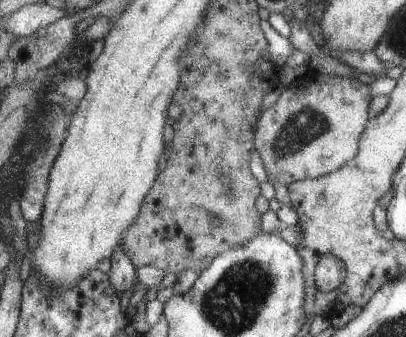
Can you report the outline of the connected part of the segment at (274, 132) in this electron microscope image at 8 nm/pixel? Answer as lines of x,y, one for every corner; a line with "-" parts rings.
299,76
256,122
254,148
260,154
267,181
276,181
288,187
301,179
316,179
339,170
359,152
359,142
370,121
369,110
374,98
369,85
345,76

